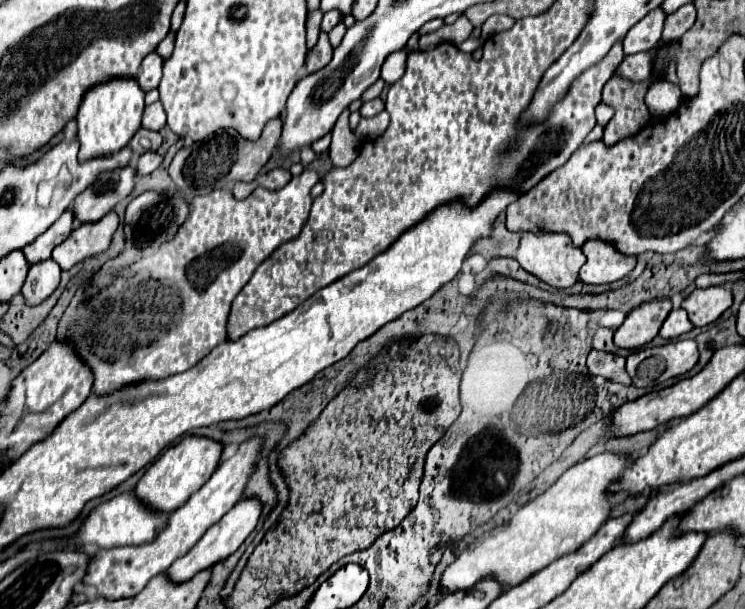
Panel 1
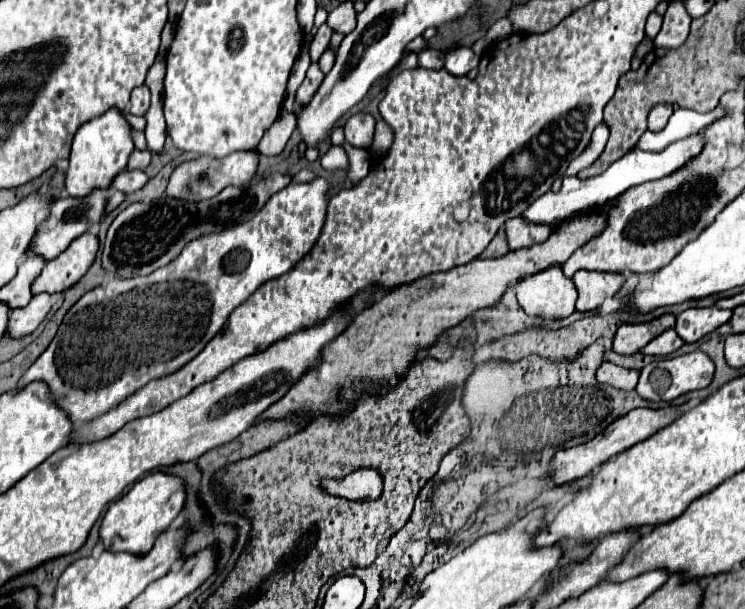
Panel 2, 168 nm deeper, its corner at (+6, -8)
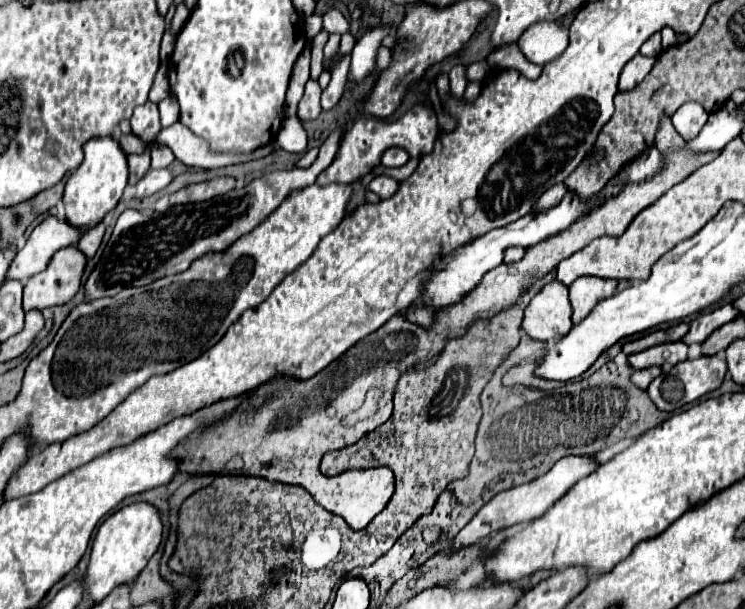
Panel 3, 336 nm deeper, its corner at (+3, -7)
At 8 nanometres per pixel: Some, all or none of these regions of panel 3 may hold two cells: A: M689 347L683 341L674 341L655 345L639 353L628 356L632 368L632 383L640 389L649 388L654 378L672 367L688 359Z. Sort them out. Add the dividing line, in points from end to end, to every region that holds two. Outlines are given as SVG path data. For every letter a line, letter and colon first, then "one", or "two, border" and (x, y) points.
A: two, border (665, 367), (663, 365), (654, 365), (639, 370), (632, 370)

